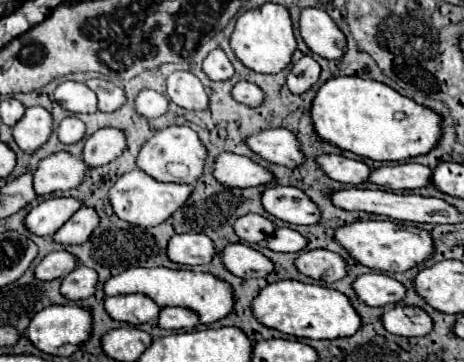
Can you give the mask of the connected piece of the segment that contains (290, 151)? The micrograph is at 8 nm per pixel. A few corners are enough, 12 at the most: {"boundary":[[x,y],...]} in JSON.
{"boundary":[[288,129],[246,137],[252,153],[276,165],[298,167],[304,159]]}

